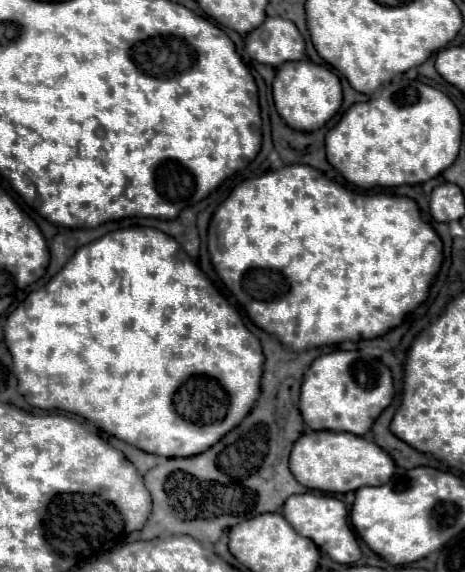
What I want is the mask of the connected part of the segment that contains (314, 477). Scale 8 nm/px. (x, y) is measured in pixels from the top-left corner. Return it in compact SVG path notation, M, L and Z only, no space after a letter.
M307 432L293 444L291 450L291 474L295 480L321 492L345 494L361 486L381 486L391 480L393 472L395 462L383 448L347 432Z

